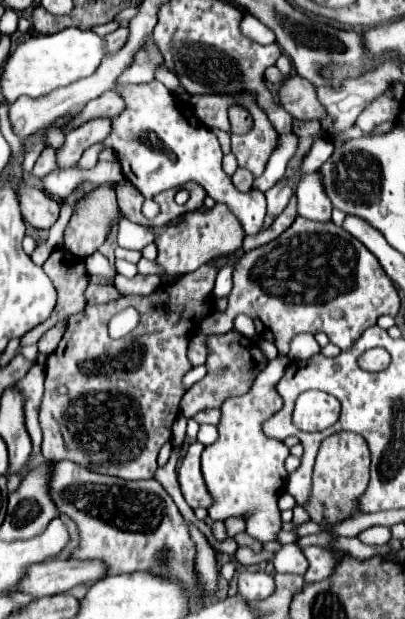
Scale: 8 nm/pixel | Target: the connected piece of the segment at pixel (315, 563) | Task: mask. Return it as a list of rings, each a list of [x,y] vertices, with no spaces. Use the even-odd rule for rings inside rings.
[[[304,547],[302,553],[306,555],[310,567],[304,575],[304,581],[306,583],[316,583],[316,581],[322,581],[322,579],[328,579],[334,571],[334,567],[338,565],[340,559],[346,557],[346,553],[340,553],[338,551],[328,551],[328,549],[322,549],[322,547]]]

